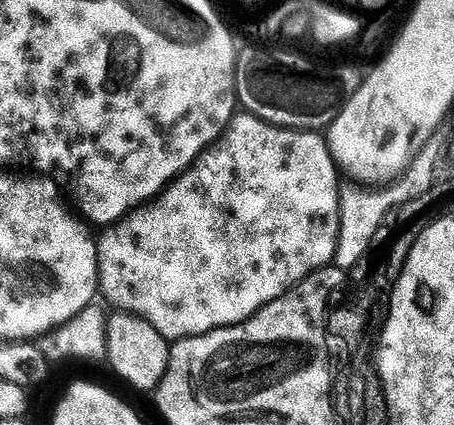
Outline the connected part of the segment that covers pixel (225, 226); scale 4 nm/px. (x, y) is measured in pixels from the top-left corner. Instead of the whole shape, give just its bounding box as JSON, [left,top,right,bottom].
[96,111,340,343]

